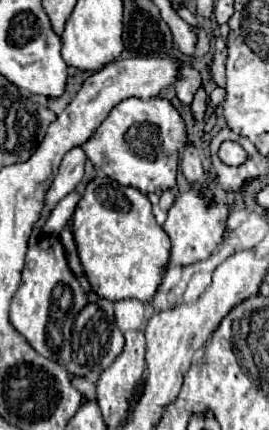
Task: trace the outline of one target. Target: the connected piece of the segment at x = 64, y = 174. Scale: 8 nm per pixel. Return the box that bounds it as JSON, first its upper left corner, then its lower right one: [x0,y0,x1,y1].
[37,147,87,225]

